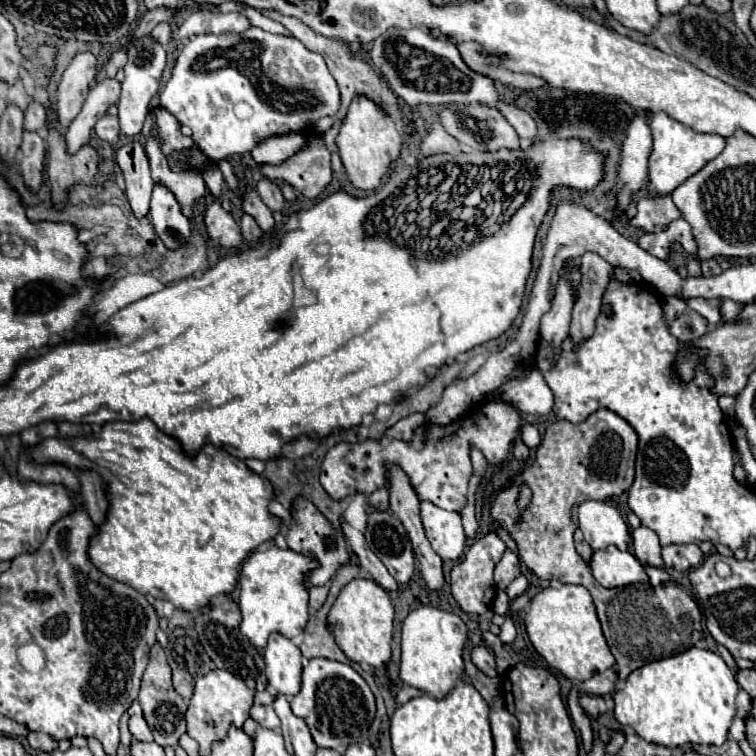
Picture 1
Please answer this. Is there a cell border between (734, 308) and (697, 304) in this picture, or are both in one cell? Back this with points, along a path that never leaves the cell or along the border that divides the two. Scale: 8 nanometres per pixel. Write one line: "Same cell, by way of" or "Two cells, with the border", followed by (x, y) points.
Two cells, with the border (724, 323), (720, 306), (722, 306), (722, 302), (724, 302), (725, 299)

